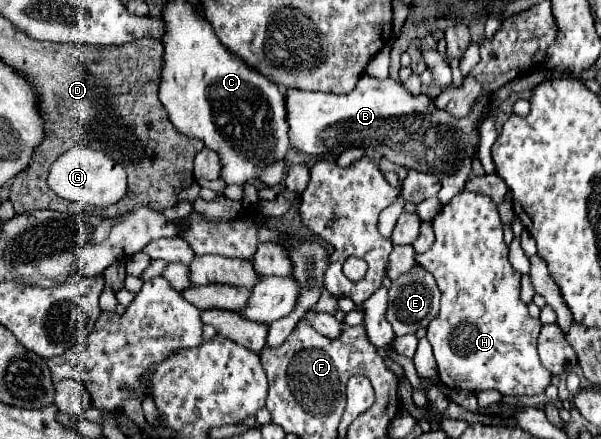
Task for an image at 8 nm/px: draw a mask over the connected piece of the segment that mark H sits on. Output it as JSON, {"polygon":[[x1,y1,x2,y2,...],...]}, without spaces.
{"polygon":[[459,193,433,219,435,243,427,253,415,255,417,263,425,267,437,281,441,291,441,309,427,327,427,339,433,347,439,379,449,389,483,391,495,389,501,395,537,395,551,385,551,373,537,357,537,335,541,321,533,319,527,305,519,299,521,275,507,259,507,245,503,241,503,225,497,205,481,193]]}

